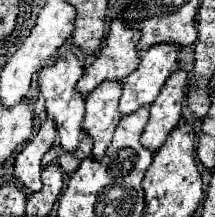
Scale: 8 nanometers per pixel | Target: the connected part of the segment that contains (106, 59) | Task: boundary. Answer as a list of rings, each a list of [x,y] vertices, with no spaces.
[[[120,19],[112,21],[110,33],[106,35],[100,55],[90,67],[84,69],[84,75],[76,83],[76,91],[80,95],[88,95],[104,81],[122,81],[124,77],[128,77],[140,61],[140,53],[136,49],[138,39],[138,31],[124,27]]]

